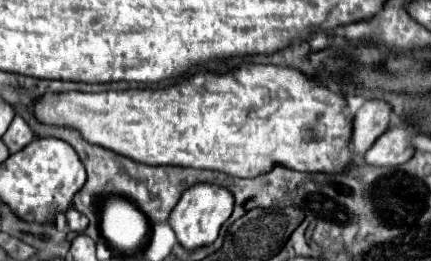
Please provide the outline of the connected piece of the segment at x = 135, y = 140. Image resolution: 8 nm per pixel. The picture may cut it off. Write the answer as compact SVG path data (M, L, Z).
M247 65L239 69L239 79L231 73L217 75L199 71L169 89L47 93L35 101L35 115L41 123L77 129L89 143L101 145L139 163L213 169L233 177L259 177L269 173L275 165L301 173L341 173L347 165L355 165L357 161L349 147L353 119L343 107L345 97L341 93L331 91L315 77L307 77L297 69Z

